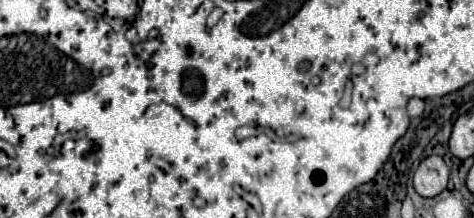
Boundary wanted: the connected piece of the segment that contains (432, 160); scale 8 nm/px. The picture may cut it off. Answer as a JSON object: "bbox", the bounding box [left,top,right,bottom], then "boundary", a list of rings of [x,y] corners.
{"bbox":[413,156,449,198],"boundary":[[[427,156],[425,160],[421,160],[419,168],[413,174],[413,186],[417,194],[425,198],[433,198],[445,190],[447,178],[449,178],[449,168],[443,162],[443,158]]]}

